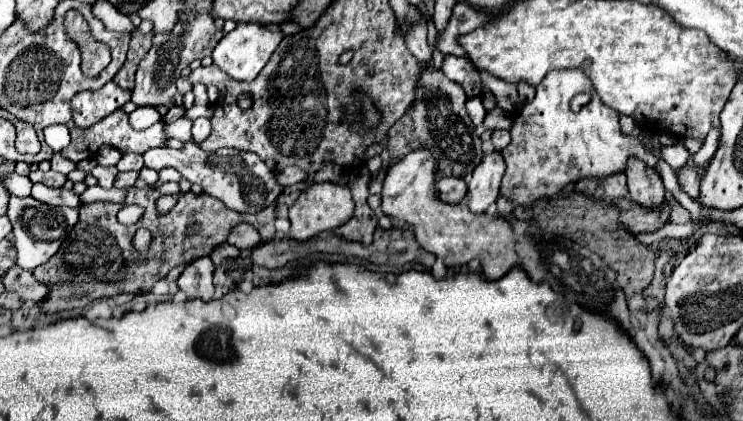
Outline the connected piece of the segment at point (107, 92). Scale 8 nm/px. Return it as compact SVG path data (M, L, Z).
M106 82L106 86L98 90L86 90L72 98L72 120L78 128L90 128L128 100L128 90L122 90L114 82Z

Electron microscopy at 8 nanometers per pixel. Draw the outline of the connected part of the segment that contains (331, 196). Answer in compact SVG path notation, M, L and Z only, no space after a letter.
M314 182L306 190L300 192L298 200L288 208L288 218L292 222L290 238L308 240L320 232L330 232L336 226L342 226L354 214L354 200L348 186L340 186L334 182Z

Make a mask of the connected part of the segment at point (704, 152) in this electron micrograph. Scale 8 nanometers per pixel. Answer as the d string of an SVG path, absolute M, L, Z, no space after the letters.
M716 128L710 130L708 136L706 136L706 140L704 140L704 144L702 144L702 148L694 154L696 166L706 166L710 162L710 158L714 156L714 152L718 148L718 140L720 140L720 132Z

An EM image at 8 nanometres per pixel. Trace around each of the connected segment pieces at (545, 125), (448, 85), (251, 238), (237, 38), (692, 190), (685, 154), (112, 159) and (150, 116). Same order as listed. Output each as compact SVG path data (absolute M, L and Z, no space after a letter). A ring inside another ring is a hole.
M552 70L550 74L546 74L546 78L536 86L534 100L524 102L520 110L514 112L510 136L512 136L512 142L502 150L506 160L506 172L502 176L500 194L518 204L530 204L534 198L554 196L566 184L582 180L586 176L602 178L614 172L622 172L626 168L628 156L636 156L644 160L648 166L656 166L656 158L644 150L638 138L622 134L618 126L618 112L598 102L598 94L594 94L594 86L590 86L590 78L586 78L584 70ZM574 94L590 96L590 102L582 106L580 112L574 112L570 108L570 98L574 98Z
M432 64L422 66L416 86L416 98L408 114L402 116L390 128L390 140L388 140L390 160L402 158L402 154L408 154L410 150L422 144L438 160L438 172L456 178L462 178L468 172L472 172L484 154L480 148L482 146L480 136L474 134L474 124L466 114L464 102L466 102L466 94L460 84L448 80L444 72L436 70Z
M246 222L234 226L234 230L230 230L230 234L228 234L228 244L236 246L240 250L254 248L258 242L260 242L260 236L258 236L256 228L252 224L246 224Z
M240 22L232 32L224 34L224 38L218 42L218 46L212 52L212 60L214 64L226 72L230 78L238 80L238 82L252 82L258 72L266 66L266 62L270 60L272 52L276 50L276 46L282 40L282 32L278 24L244 24Z
M684 166L682 170L678 170L678 180L680 180L680 188L690 194L692 198L698 196L700 192L700 178L698 174L692 170L692 166Z
M678 142L678 144L672 144L672 146L664 146L664 148L662 148L662 158L664 158L674 170L678 170L678 168L682 168L682 166L688 162L690 152L686 150L686 146L684 146L682 142Z
M103 145L100 147L99 154L97 152L95 158L100 165L112 166L116 165L121 157L122 154L117 149Z
M152 106L136 108L128 118L130 118L130 126L132 126L134 130L146 130L146 128L150 128L152 124L156 124L158 120L162 120L160 112L158 112L156 108L152 108Z

